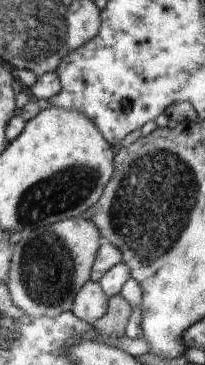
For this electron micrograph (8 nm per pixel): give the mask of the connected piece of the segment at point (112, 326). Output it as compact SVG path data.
M116 295L108 299L106 315L93 325L94 330L100 332L102 336L112 336L112 338L125 336L130 312L132 312L130 304L121 295Z

